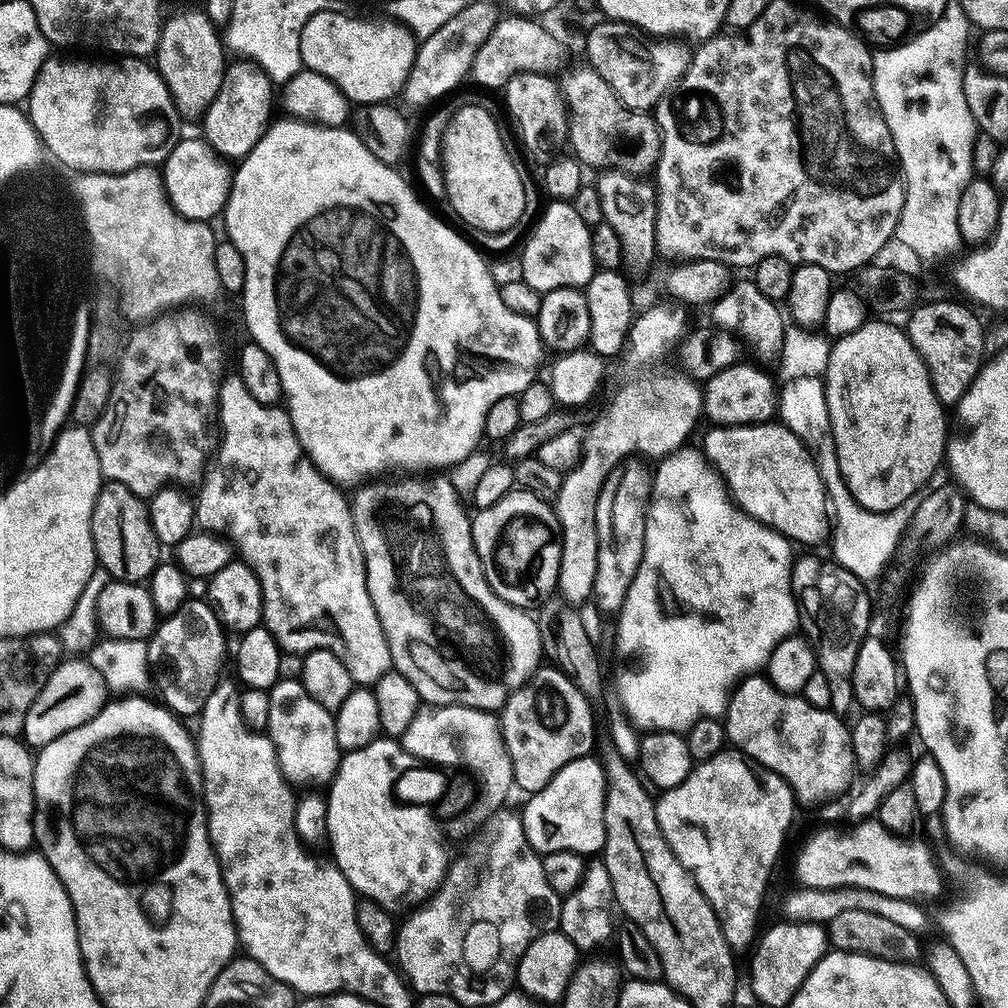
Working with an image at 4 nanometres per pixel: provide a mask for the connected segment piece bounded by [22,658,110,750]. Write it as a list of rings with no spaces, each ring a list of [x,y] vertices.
[[[61,659],[26,714],[23,739],[33,749],[45,748],[50,742],[54,742],[54,738],[62,738],[62,734],[90,722],[90,718],[97,716],[109,700],[110,689],[102,672],[87,659]]]

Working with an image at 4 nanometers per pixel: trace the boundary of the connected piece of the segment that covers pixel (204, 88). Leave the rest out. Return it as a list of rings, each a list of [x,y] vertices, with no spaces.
[[[204,10],[178,12],[170,20],[163,21],[154,53],[154,67],[170,90],[176,113],[185,121],[199,121],[208,113],[208,107],[224,81],[224,52],[225,41]]]

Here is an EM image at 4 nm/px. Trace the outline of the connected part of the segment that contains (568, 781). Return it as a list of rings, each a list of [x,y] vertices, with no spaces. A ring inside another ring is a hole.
[[[589,754],[562,766],[554,778],[542,790],[527,797],[528,805],[522,811],[524,836],[535,852],[557,852],[570,850],[581,854],[596,854],[604,846],[604,766],[595,755]]]

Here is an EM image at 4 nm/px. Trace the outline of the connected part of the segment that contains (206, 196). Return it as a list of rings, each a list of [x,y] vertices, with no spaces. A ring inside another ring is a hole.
[[[203,138],[177,142],[162,164],[164,189],[168,191],[168,200],[176,211],[181,212],[187,220],[208,222],[213,219],[211,216],[219,217],[232,192],[234,172],[231,167],[228,169],[227,163],[229,161]]]

